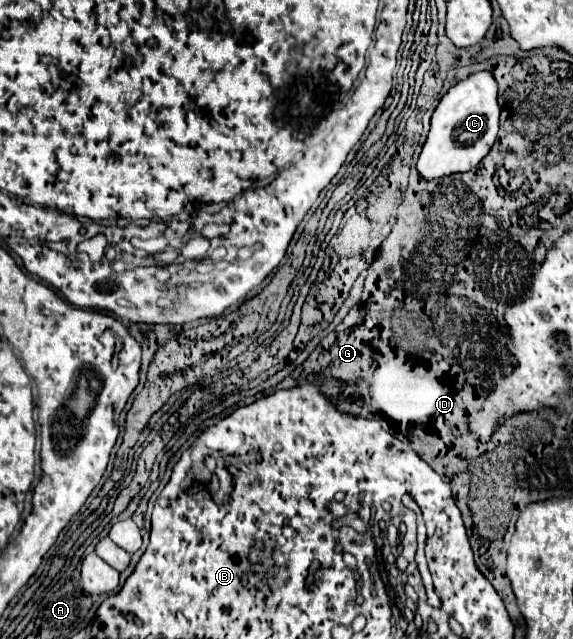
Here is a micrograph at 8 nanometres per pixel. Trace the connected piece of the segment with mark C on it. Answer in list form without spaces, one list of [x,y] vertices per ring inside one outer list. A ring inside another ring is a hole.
[[[490,72],[470,74],[460,84],[452,86],[436,106],[430,132],[422,146],[420,158],[416,162],[416,170],[422,180],[430,182],[436,178],[444,178],[456,172],[472,170],[492,148],[498,134],[498,84]]]

